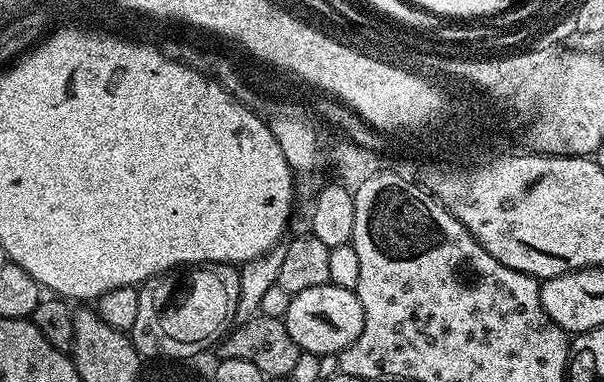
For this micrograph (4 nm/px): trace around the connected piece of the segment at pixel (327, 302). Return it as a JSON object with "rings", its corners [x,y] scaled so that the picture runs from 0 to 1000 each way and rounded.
{"rings":[[[546,738],[483,772],[472,843],[478,882],[492,893],[497,921],[510,919],[530,935],[555,935],[563,919],[584,903],[591,882],[598,882],[601,801],[586,762],[565,757]]]}

